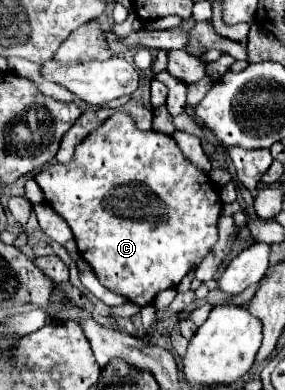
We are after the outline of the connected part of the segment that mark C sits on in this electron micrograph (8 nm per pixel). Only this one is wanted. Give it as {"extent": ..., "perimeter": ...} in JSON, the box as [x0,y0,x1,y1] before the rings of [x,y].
{"extent":[34,113,222,307],"perimeter":[[[114,113],[92,131],[76,147],[70,163],[50,165],[34,179],[44,193],[44,203],[72,227],[78,251],[100,283],[140,307],[152,303],[160,291],[174,289],[190,271],[190,265],[200,265],[218,239],[216,223],[222,211],[218,187],[182,155],[170,135],[140,131],[124,113]]]}

